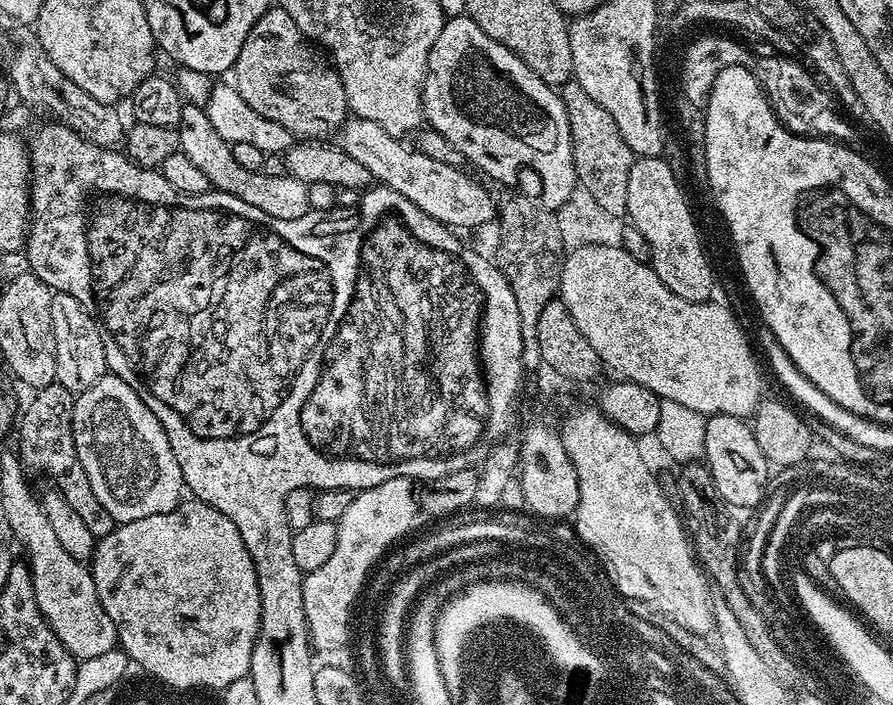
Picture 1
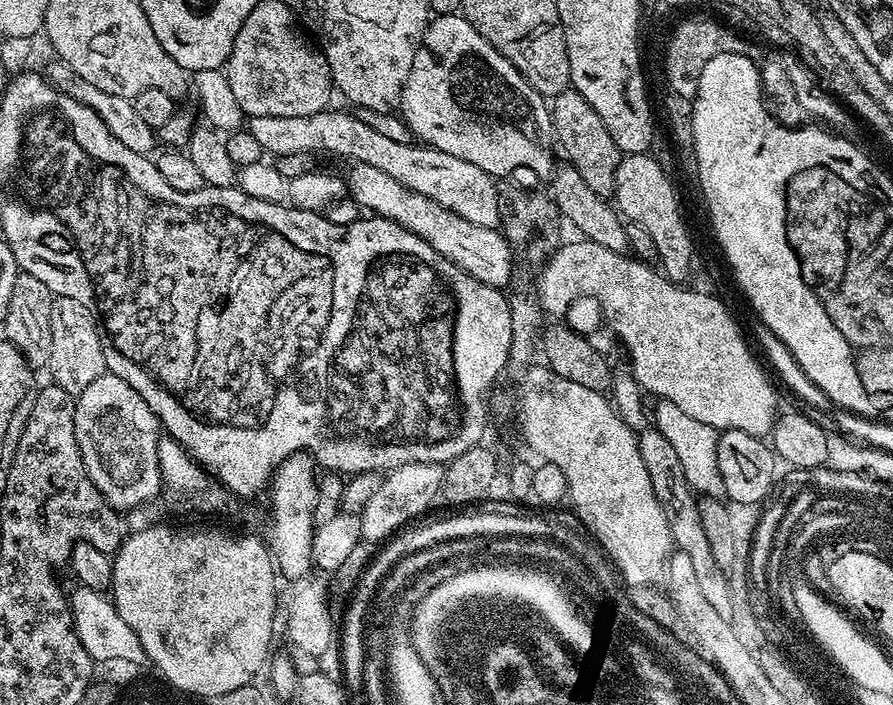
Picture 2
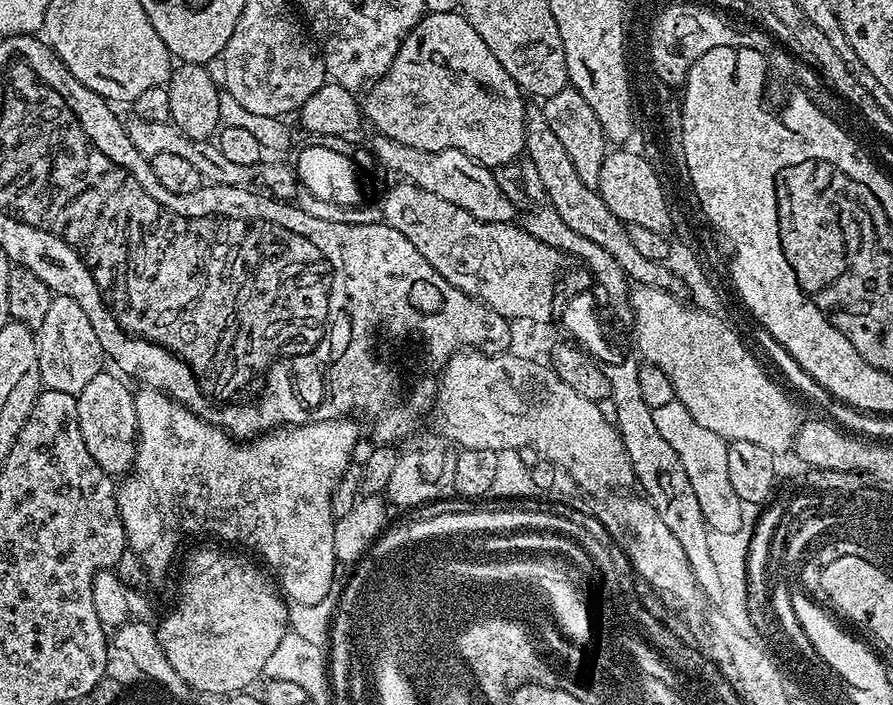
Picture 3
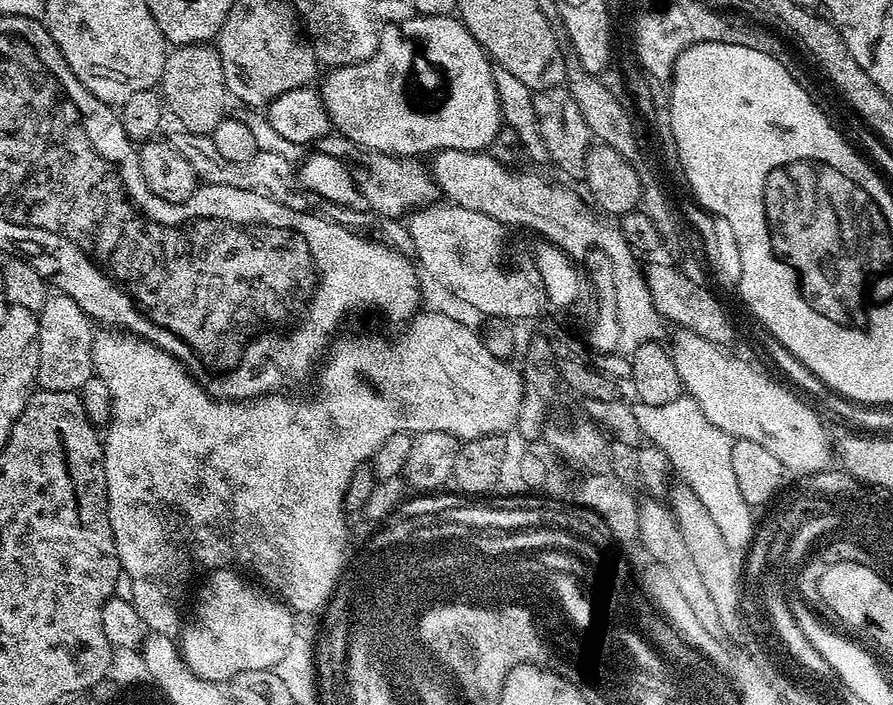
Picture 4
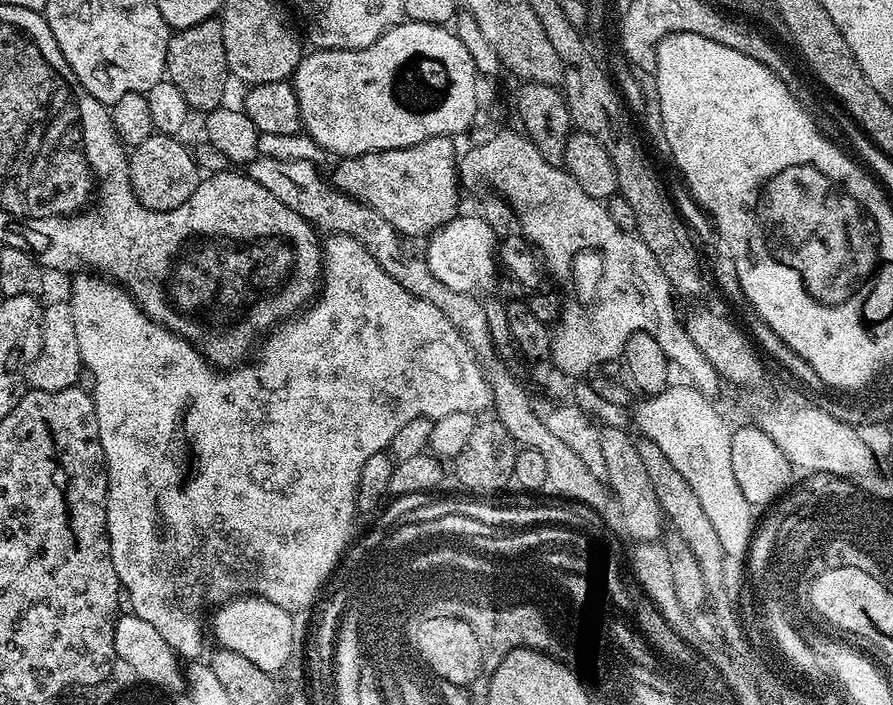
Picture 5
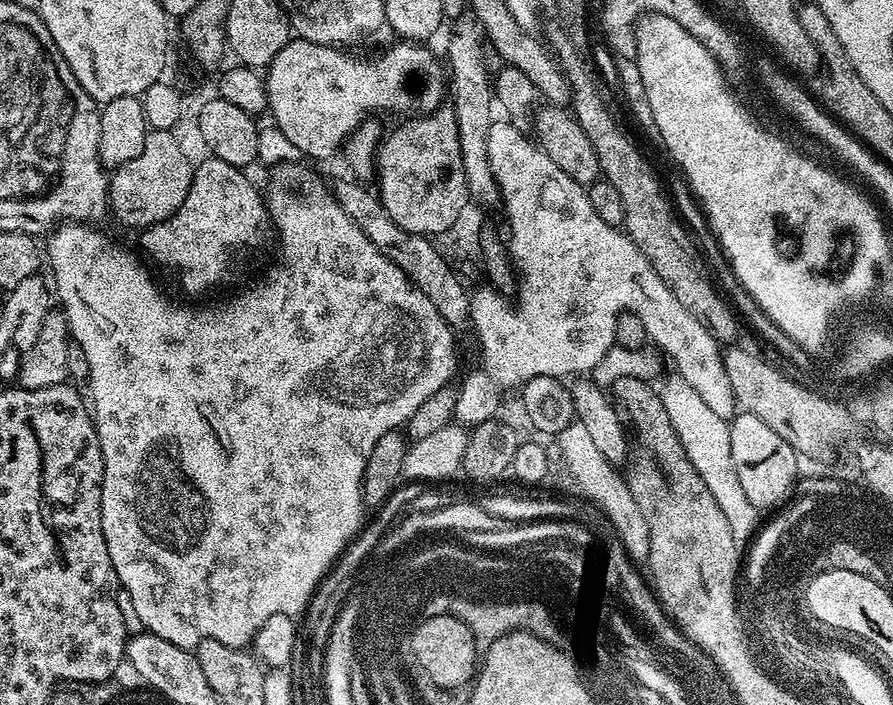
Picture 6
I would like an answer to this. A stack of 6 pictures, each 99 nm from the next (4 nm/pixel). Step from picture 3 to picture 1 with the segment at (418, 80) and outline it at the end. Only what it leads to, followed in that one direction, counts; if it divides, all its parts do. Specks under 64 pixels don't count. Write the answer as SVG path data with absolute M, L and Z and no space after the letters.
M467 14L445 19L442 34L438 34L438 42L434 42L428 55L422 102L427 127L454 142L455 148L462 150L465 161L477 168L477 173L485 172L500 184L512 184L520 168L529 168L540 179L539 199L546 208L553 210L563 206L577 187L570 118L559 91L547 85L518 54L484 33Z

